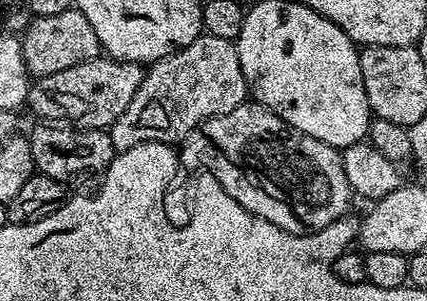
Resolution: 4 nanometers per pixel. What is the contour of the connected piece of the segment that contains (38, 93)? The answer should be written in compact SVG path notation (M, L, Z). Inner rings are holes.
M99 56L84 64L64 68L64 72L52 72L52 76L37 79L30 87L26 106L38 120L45 120L50 124L69 124L79 130L106 130L113 126L114 121L124 112L124 108L132 104L132 96L136 96L140 88L143 73L143 67L137 62L119 62L117 58Z

